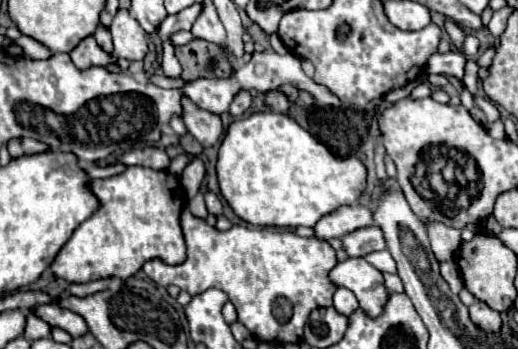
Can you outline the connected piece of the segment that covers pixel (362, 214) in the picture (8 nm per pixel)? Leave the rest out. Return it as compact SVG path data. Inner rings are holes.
M353 203L353 205L339 207L339 211L333 211L323 219L319 219L319 223L315 225L315 237L327 241L333 237L343 237L351 231L357 231L369 225L373 225L371 209L361 203Z

